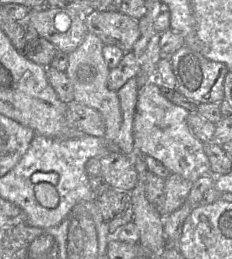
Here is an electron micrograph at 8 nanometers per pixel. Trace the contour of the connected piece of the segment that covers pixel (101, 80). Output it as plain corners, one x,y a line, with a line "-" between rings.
88,32
82,43
68,53
68,66
65,71
74,90
74,101
99,111
105,121
106,141
115,141
122,125
123,115
117,91
110,90
108,79
110,68
103,57
104,42
92,32

